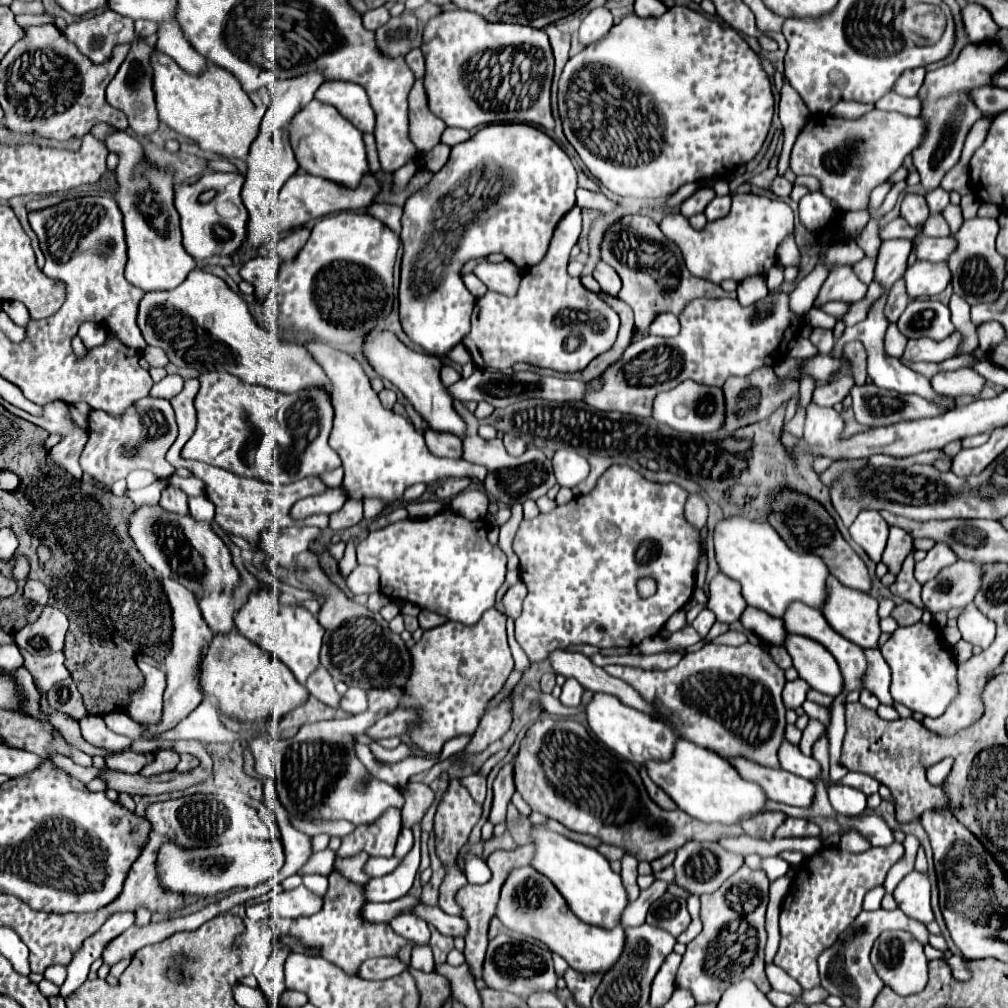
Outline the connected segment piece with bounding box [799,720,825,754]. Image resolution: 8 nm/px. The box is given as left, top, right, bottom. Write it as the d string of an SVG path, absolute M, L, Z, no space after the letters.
M809 720L807 728L803 730L803 738L801 738L801 742L799 742L801 752L803 752L803 754L811 754L813 742L815 742L823 732L825 732L825 726L823 726L819 720Z

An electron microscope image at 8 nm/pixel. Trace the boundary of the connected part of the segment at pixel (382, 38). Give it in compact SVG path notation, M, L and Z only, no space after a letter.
M427 2L417 10L405 10L401 16L391 18L385 26L375 30L377 48L389 58L405 56L409 50L419 48L425 22L439 12L439 6Z

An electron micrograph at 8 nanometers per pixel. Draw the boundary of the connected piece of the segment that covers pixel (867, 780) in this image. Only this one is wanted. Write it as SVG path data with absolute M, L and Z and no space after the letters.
M849 772L849 774L841 780L841 784L853 786L853 788L865 792L867 796L873 794L873 792L877 792L877 788L879 788L879 782L877 782L877 780L871 778L871 776L865 776L865 774L861 774L861 772Z

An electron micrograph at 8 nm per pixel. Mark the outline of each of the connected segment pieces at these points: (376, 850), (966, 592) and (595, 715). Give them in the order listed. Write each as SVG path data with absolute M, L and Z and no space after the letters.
M389 808L375 822L357 826L349 836L341 838L341 848L337 850L337 856L367 852L369 856L391 858L399 832L401 812L397 808Z
M955 562L941 570L937 578L923 586L921 598L925 610L937 614L971 604L981 584L981 568L983 564L977 562Z
M603 692L593 694L591 702L587 704L587 722L603 744L607 744L611 750L615 750L629 762L643 764L647 760L669 760L673 754L675 734L663 722L653 720L651 716L641 714L637 710L631 710L611 694L603 694Z

